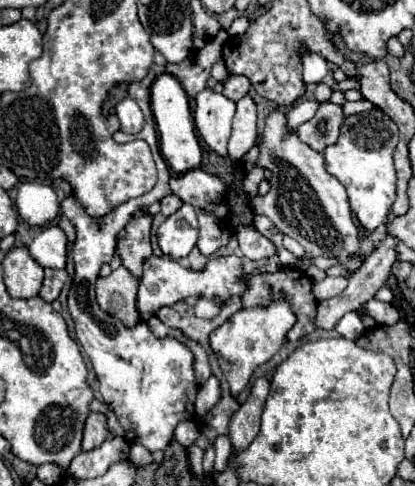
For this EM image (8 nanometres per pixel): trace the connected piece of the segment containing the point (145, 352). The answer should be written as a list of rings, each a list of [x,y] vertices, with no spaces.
[[[220,29],[216,37],[206,39],[206,45],[202,49],[192,51],[182,63],[166,65],[166,67],[152,65],[150,73],[142,81],[130,83],[128,97],[136,99],[136,103],[140,105],[140,109],[144,113],[146,123],[144,123],[142,131],[136,135],[126,135],[122,131],[116,131],[112,135],[112,139],[116,143],[126,143],[132,139],[144,139],[150,145],[156,167],[158,167],[158,183],[154,185],[152,191],[144,193],[142,197],[134,197],[134,199],[122,203],[120,207],[116,207],[116,211],[108,213],[102,219],[92,219],[90,215],[86,215],[86,211],[80,207],[80,203],[76,203],[74,197],[68,197],[62,201],[62,215],[66,219],[70,219],[70,223],[76,229],[76,241],[72,245],[72,259],[74,259],[76,271],[74,271],[72,287],[68,293],[68,309],[70,309],[70,315],[74,321],[76,339],[88,355],[88,359],[94,367],[94,373],[98,377],[100,393],[102,393],[104,401],[110,405],[110,409],[116,413],[120,425],[124,427],[126,439],[130,443],[144,445],[152,453],[164,451],[166,445],[170,443],[170,437],[172,437],[172,431],[176,429],[176,425],[180,421],[194,417],[194,399],[198,393],[198,385],[194,381],[194,371],[192,371],[194,355],[186,345],[182,345],[174,337],[164,337],[164,339],[154,337],[144,321],[140,321],[130,331],[118,319],[112,319],[108,313],[104,313],[98,307],[94,283],[98,279],[100,267],[104,263],[112,261],[112,257],[116,253],[116,237],[120,237],[120,233],[126,227],[126,223],[130,221],[130,217],[134,217],[138,211],[146,211],[152,203],[160,201],[164,195],[170,193],[170,185],[168,185],[170,169],[168,169],[168,165],[160,153],[160,147],[158,147],[156,123],[154,123],[154,115],[152,115],[152,107],[150,107],[150,85],[154,83],[154,79],[158,75],[170,73],[182,83],[184,91],[190,97],[196,97],[206,87],[212,65],[222,57],[222,45],[226,39],[228,39],[226,29]]]

